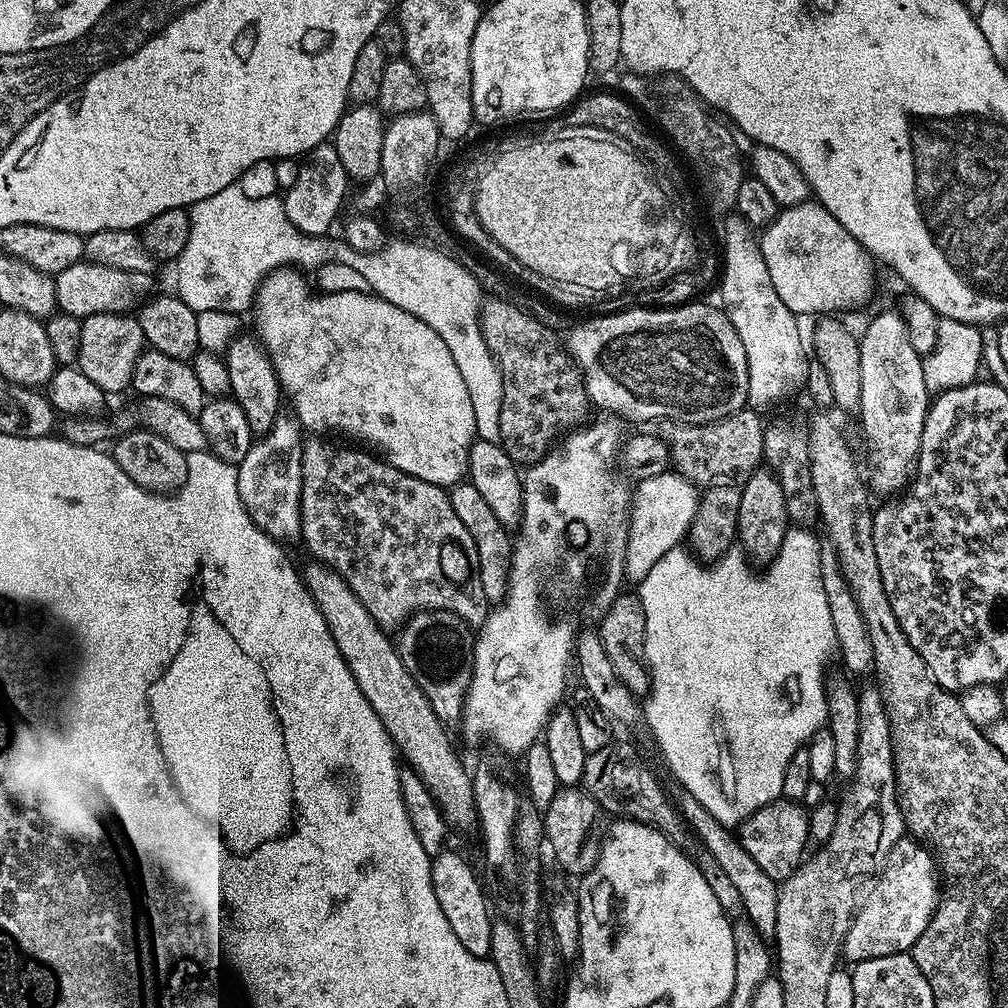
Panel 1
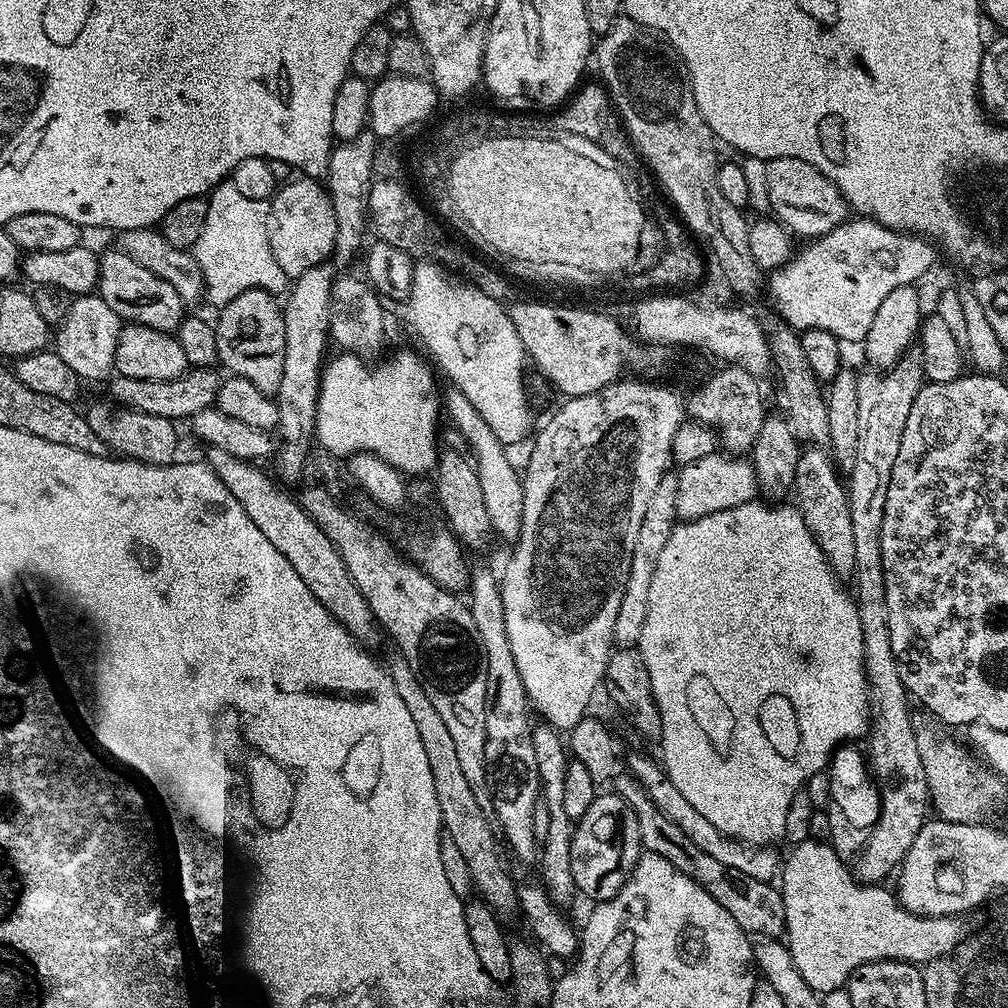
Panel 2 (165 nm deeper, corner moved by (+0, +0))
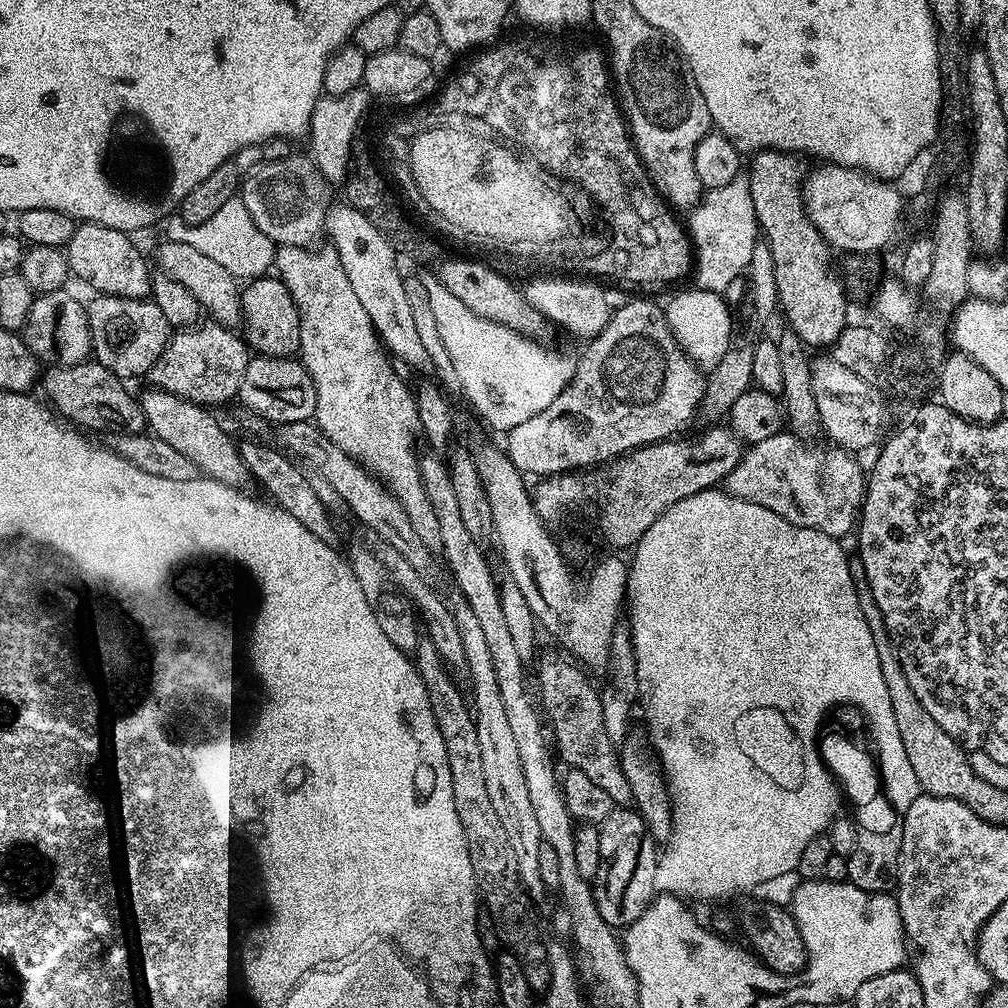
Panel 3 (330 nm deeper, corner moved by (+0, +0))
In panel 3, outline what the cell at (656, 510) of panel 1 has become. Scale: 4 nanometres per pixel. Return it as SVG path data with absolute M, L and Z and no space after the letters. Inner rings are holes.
M791 430L774 434L774 438L762 438L730 470L727 492L746 502L766 506L766 510L774 510L774 514L799 528L844 538L851 528L853 531L857 527L866 491L866 472L847 448L823 448L816 443L820 442L809 442Z

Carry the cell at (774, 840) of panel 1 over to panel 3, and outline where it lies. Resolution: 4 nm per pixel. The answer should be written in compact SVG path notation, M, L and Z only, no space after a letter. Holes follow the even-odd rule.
M543 651L537 659L536 667L538 666L540 688L539 692L537 686L538 700L548 721L557 755L562 762L566 762L567 767L582 770L588 778L593 779L605 790L606 794L610 794L613 805L631 805L633 794L620 763L618 748L606 733L603 697L588 680L588 674L577 663L570 661L559 651L556 652Z

